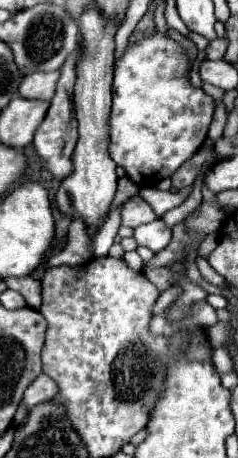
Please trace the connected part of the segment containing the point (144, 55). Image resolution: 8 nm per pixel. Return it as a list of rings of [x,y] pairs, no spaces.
[[[154,30],[142,36],[134,44],[126,46],[126,52],[116,60],[116,80],[112,90],[112,114],[110,114],[110,156],[122,166],[128,178],[140,186],[154,186],[162,178],[172,176],[192,154],[196,154],[208,134],[208,126],[216,112],[216,100],[202,88],[190,84],[190,56],[186,48]]]

